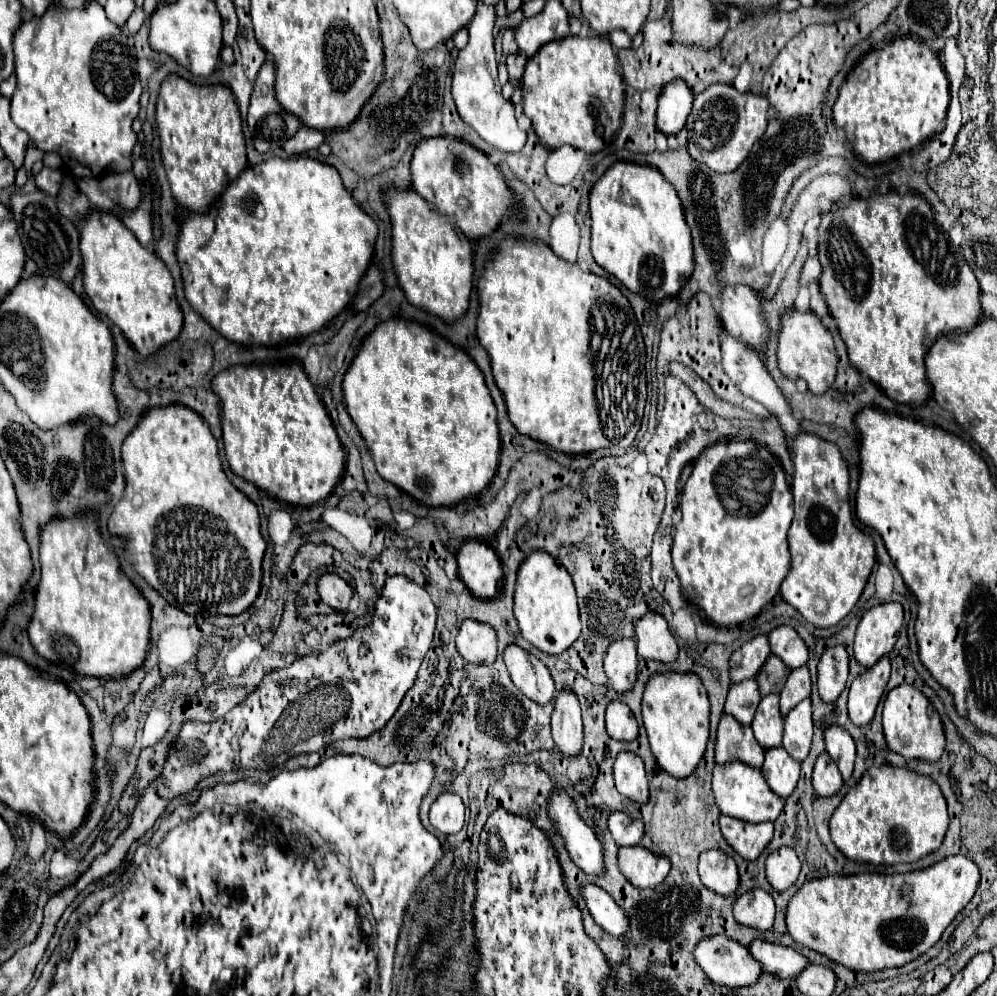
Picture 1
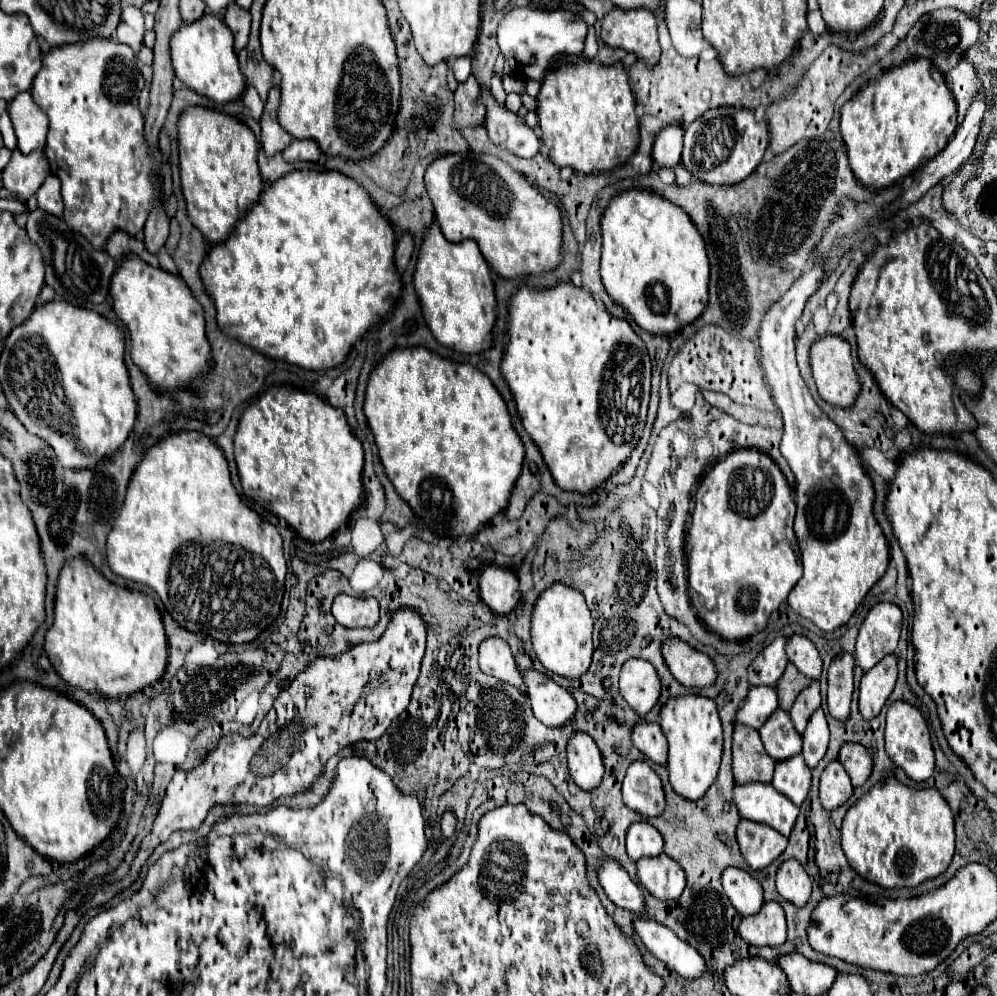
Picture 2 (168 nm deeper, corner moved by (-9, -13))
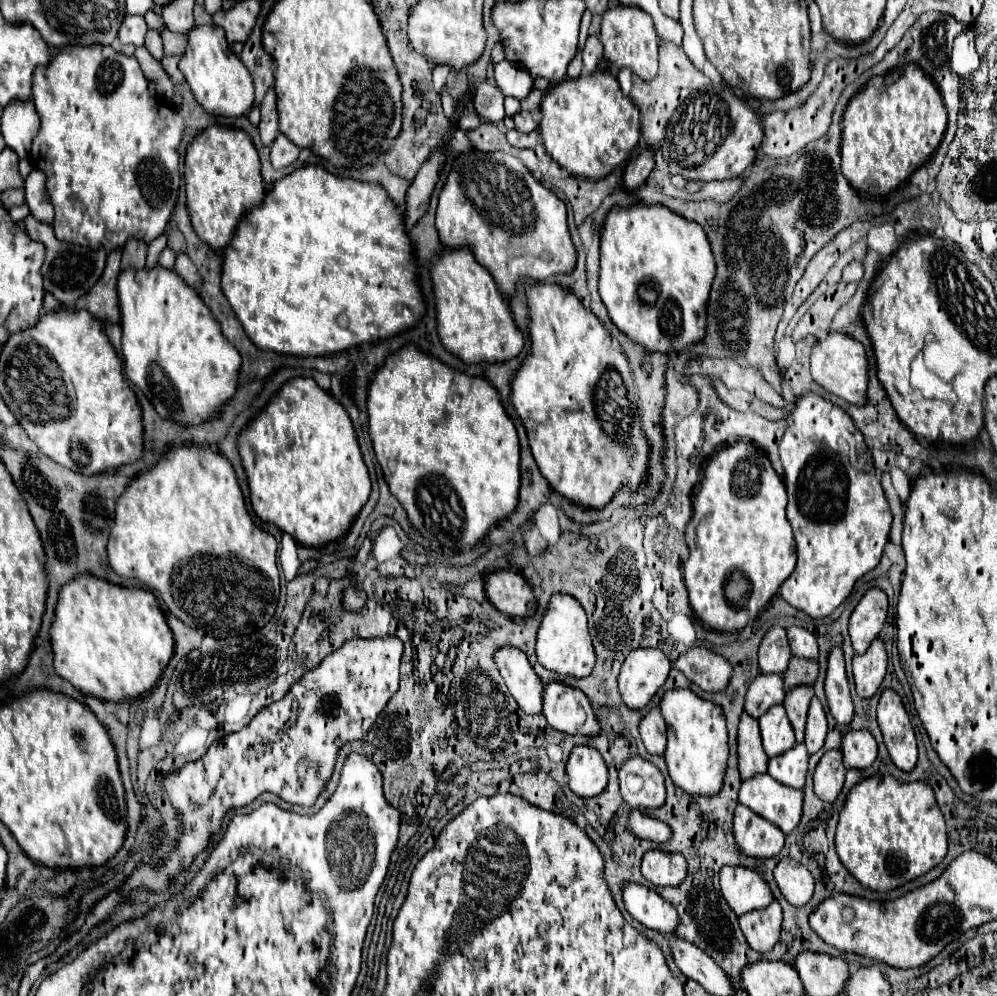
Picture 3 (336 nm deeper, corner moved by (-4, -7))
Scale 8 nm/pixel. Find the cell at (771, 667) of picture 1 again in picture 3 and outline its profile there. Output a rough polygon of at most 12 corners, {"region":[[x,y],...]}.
{"region":[[791,659],[783,673],[785,691],[813,685],[817,661]]}

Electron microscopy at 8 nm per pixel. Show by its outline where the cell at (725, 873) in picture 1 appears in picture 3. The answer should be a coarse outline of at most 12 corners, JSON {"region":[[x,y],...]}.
{"region":[[723,867],[721,893],[737,915],[767,907],[767,881],[747,867]]}

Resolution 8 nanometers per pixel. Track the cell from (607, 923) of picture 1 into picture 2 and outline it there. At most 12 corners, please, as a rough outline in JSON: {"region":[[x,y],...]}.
{"region":[[642,917],[646,949],[684,979],[706,971],[704,957],[668,927]]}

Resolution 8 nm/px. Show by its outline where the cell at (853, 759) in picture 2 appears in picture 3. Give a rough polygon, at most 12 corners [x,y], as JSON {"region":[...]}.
{"region":[[849,731],[841,739],[843,763],[867,769],[877,759],[869,731]]}

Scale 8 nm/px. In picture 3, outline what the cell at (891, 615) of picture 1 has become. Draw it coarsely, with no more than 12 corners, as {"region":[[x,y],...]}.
{"region":[[869,589],[849,619],[855,653],[865,653],[887,621],[887,595]]}

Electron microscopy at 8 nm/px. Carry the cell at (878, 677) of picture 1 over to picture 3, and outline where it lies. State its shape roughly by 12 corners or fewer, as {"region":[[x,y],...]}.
{"region":[[881,639],[853,657],[857,695],[871,699],[887,673]]}

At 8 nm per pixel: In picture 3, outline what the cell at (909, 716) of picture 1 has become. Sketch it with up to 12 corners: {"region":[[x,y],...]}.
{"region":[[881,693],[877,721],[893,763],[917,765],[917,739],[903,701]]}

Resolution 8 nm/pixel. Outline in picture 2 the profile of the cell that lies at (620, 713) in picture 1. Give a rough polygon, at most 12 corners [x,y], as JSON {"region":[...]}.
{"region":[[638,723],[632,741],[650,761],[666,765],[668,741],[658,723]]}

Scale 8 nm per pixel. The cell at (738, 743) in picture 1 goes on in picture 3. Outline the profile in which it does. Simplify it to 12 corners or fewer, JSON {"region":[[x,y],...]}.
{"region":[[743,713],[737,731],[739,773],[767,773],[757,719]]}

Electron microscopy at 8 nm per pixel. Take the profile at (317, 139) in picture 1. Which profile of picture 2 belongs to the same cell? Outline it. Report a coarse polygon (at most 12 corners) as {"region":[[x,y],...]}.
{"region":[[292,141],[282,157],[286,163],[318,161],[314,141]]}

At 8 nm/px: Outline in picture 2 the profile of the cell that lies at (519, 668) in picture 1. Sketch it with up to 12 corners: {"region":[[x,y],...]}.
{"region":[[538,671],[524,673],[534,715],[548,727],[576,717],[570,691]]}

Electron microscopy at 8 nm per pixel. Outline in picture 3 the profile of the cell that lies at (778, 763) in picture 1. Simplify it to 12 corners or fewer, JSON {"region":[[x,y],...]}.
{"region":[[797,743],[769,759],[767,773],[793,789],[807,777],[807,749]]}

